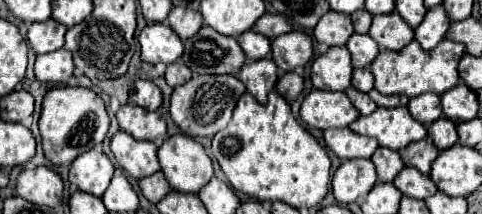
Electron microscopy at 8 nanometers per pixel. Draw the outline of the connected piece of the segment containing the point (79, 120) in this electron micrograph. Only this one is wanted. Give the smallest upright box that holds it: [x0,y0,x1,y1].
[40,87,110,165]

